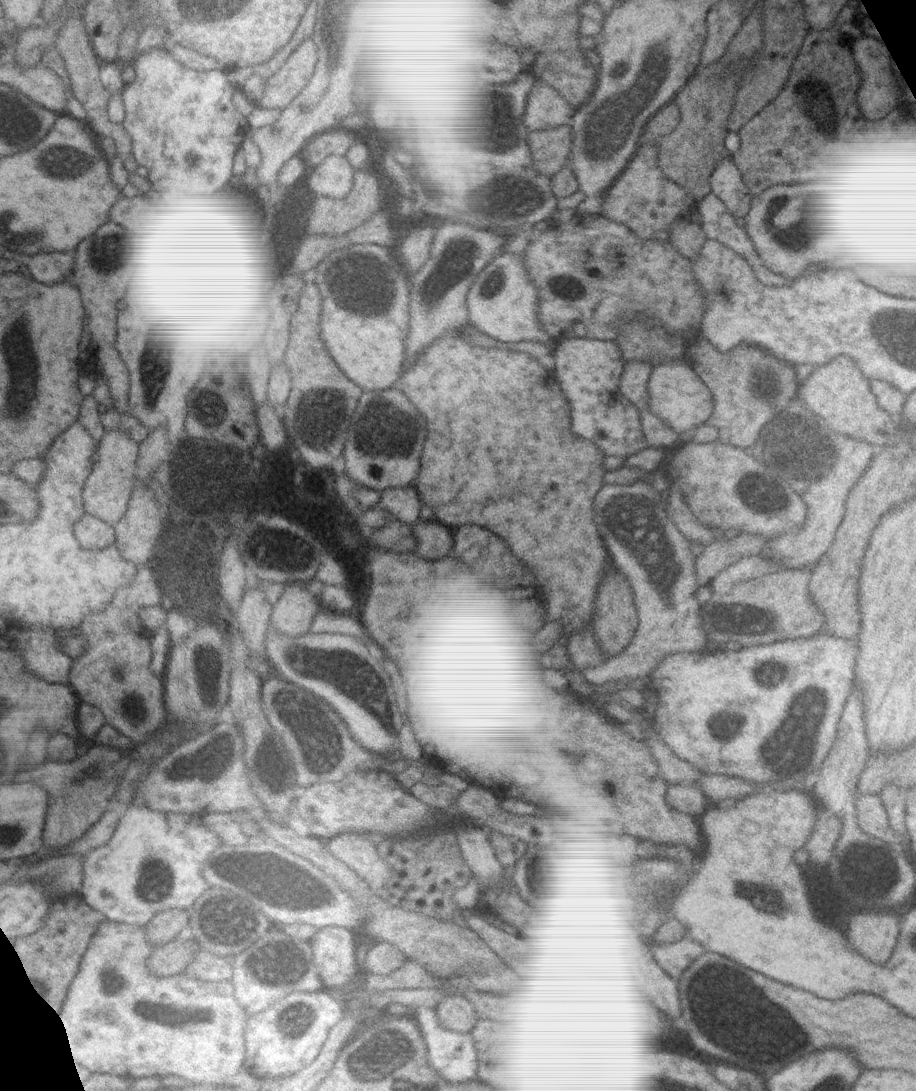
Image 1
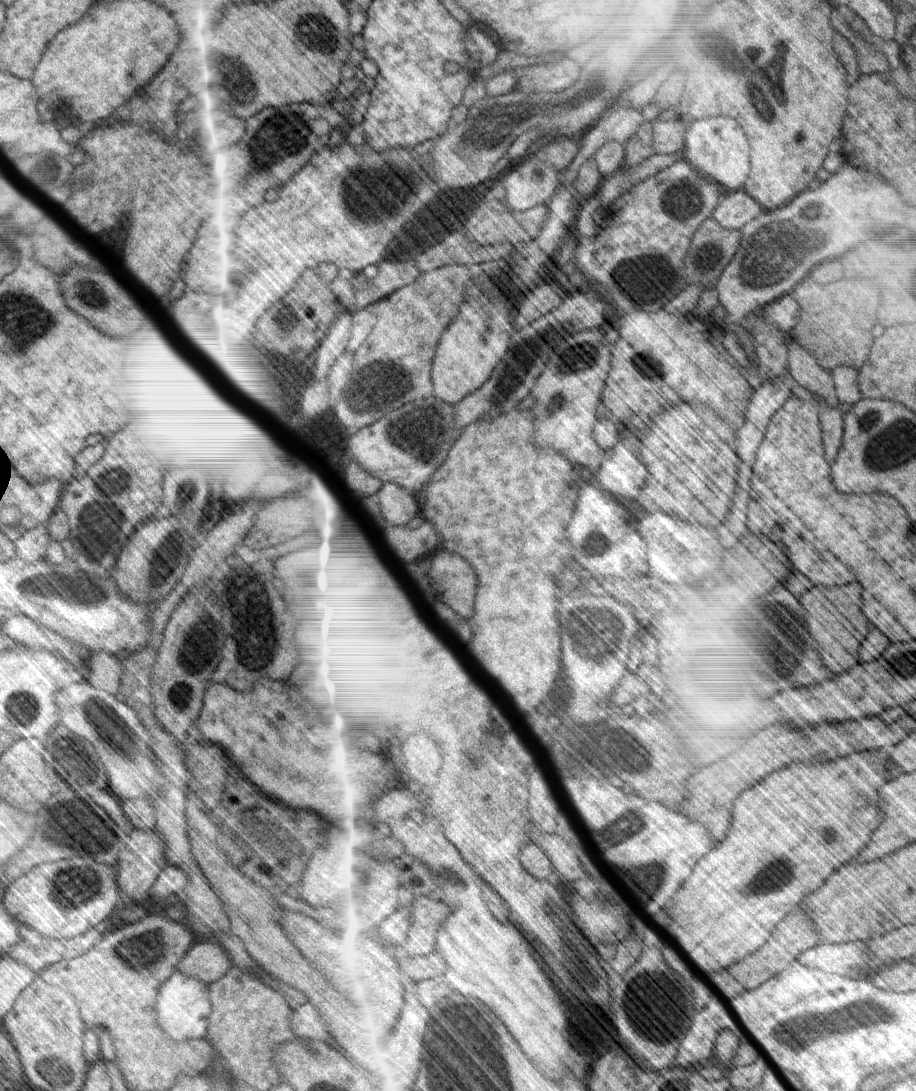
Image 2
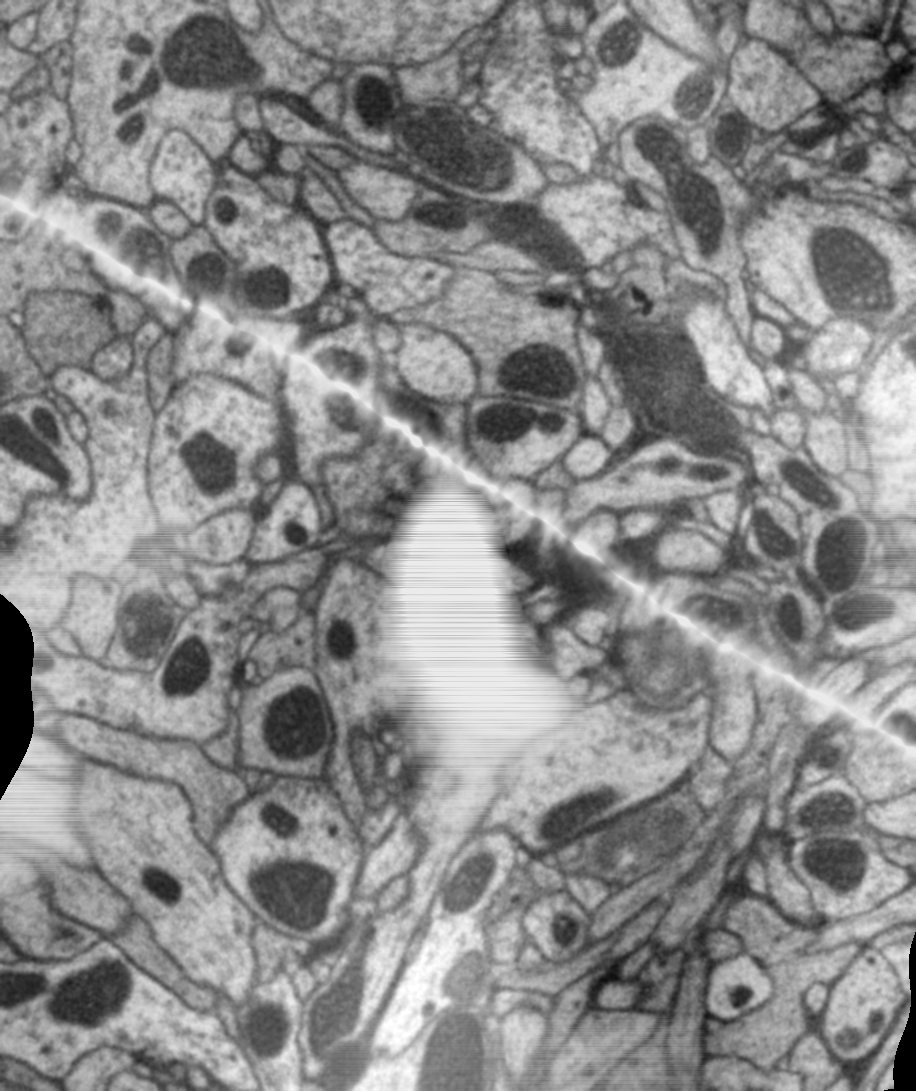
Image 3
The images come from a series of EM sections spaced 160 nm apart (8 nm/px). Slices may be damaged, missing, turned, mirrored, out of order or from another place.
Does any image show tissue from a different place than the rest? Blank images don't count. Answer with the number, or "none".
none

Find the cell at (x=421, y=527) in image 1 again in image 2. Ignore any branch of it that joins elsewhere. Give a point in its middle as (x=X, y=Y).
(x=403, y=544)

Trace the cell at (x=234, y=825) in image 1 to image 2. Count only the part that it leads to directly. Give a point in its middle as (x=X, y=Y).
(x=105, y=672)

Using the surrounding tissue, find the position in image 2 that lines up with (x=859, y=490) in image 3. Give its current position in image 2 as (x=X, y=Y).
(x=91, y=466)

